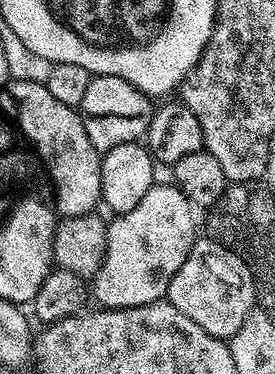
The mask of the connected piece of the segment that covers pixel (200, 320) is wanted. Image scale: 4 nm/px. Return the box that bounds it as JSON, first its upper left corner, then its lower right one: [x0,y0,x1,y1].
[166,239,257,339]

